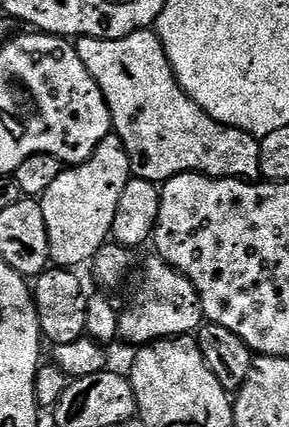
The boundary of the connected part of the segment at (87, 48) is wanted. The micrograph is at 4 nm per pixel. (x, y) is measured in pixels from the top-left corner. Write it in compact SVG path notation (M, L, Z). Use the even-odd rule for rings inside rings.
M152 30L136 31L118 39L80 37L75 46L79 61L83 61L87 73L95 77L107 101L113 118L113 131L127 149L136 178L150 179L155 184L186 173L210 175L212 179L261 179L260 142L251 133L243 133L243 129L235 129L215 121L203 109L199 109L199 105L195 105L191 97L187 97L171 69L171 61L167 61L161 38Z

